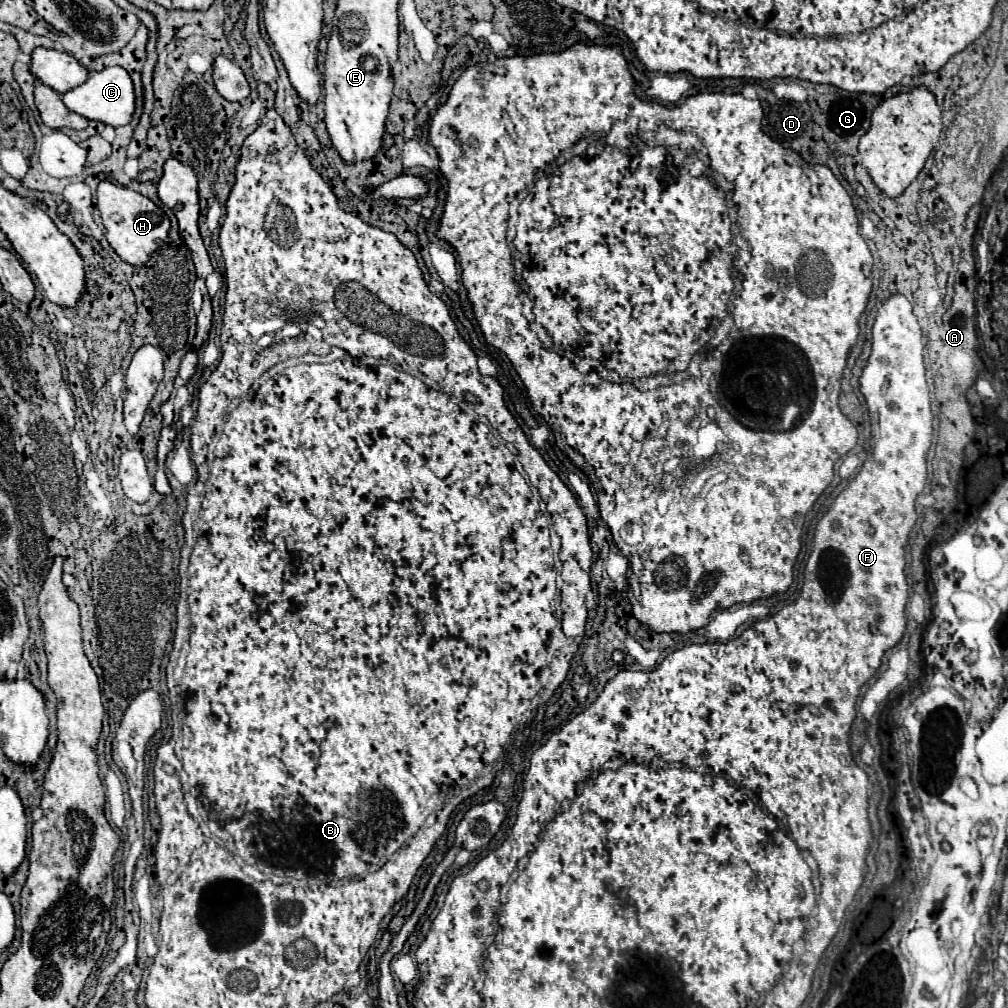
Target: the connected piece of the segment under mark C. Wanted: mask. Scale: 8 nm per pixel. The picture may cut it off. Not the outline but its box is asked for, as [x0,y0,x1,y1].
[62,67,134,127]

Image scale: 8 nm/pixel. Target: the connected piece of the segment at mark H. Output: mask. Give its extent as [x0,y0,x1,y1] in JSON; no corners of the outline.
[96,181,170,265]

